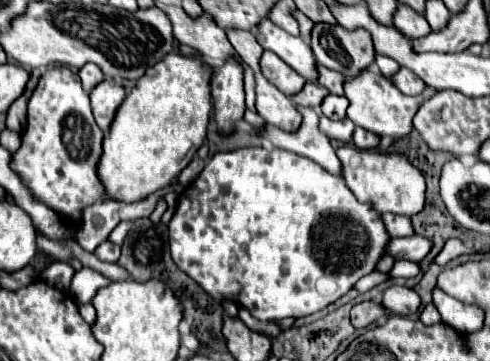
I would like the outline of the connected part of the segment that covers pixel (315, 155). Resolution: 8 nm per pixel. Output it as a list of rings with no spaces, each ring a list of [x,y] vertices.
[[[295,105],[295,107],[303,115],[299,131],[287,133],[279,127],[267,125],[267,129],[261,133],[261,139],[267,139],[271,145],[275,145],[279,149],[287,149],[287,151],[297,153],[301,157],[309,157],[315,163],[319,163],[321,167],[325,167],[329,173],[339,175],[341,161],[337,159],[335,149],[331,147],[329,139],[317,127],[319,125],[317,113],[313,109],[307,109],[307,107],[299,107],[299,105]]]

